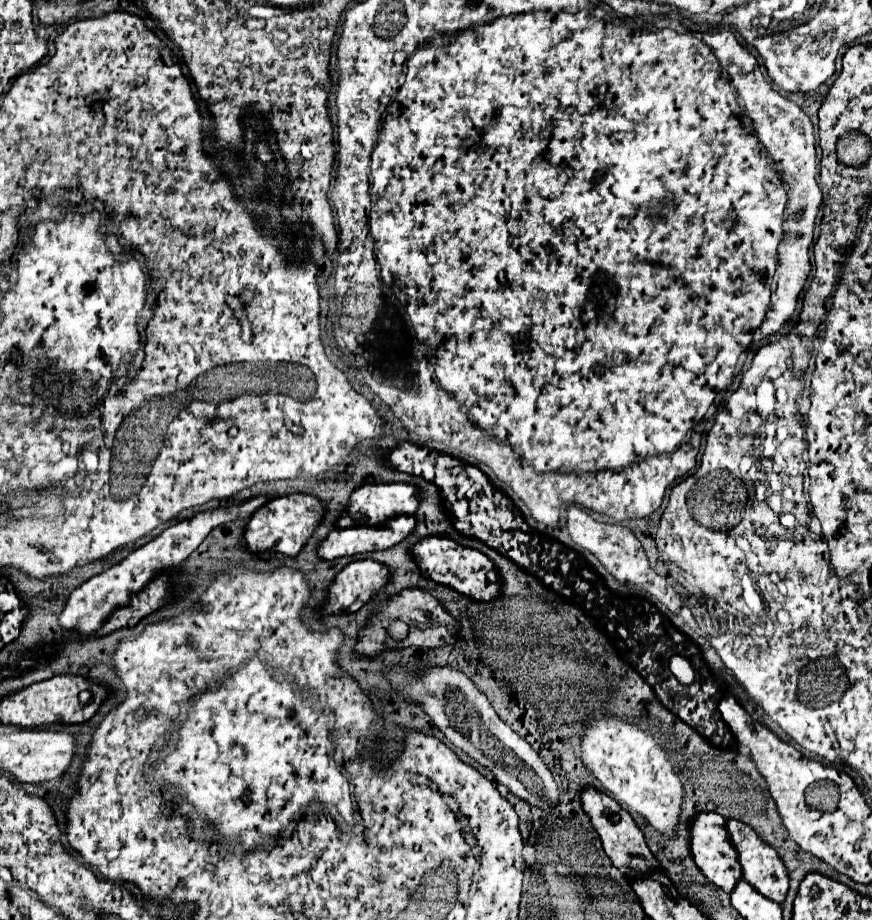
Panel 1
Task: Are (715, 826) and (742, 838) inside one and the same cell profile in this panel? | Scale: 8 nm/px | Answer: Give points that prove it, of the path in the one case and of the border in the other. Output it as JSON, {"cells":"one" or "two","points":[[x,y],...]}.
{"cells":"two","points":[[727,821],[727,828],[731,837],[731,842],[733,843],[733,846],[735,847],[737,854],[739,855],[739,860],[743,869],[742,879]]}

